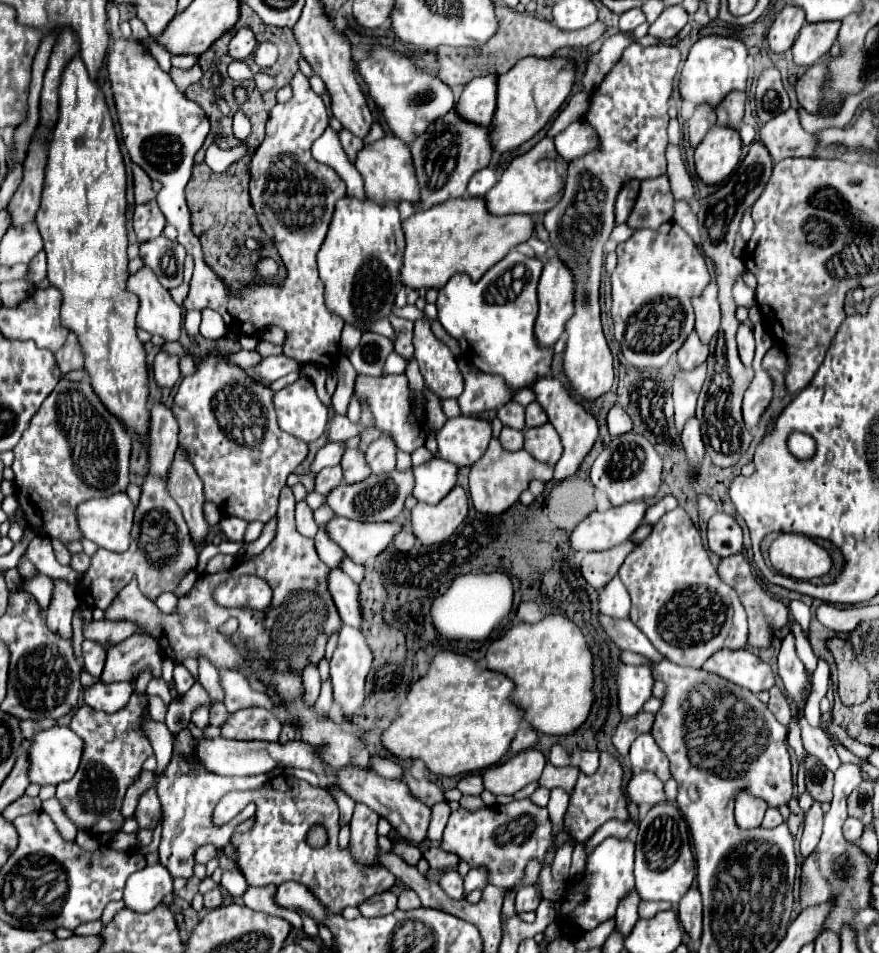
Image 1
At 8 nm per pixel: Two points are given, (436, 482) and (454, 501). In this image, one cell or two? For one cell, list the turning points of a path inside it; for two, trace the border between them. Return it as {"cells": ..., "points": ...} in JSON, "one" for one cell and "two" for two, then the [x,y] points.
{"cells":"two","points":[[418,501],[426,502],[427,504],[432,505],[438,504],[453,489],[453,486],[456,486],[458,484]]}

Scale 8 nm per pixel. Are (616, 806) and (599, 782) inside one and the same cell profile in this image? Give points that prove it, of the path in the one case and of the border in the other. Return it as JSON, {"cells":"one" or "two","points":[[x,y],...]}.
{"cells":"one","points":[[606,796]]}

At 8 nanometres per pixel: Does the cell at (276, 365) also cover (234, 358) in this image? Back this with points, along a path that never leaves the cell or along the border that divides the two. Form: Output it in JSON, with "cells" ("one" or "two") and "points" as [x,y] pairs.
{"cells":"two","points":[[249,371],[251,368],[258,365],[263,360],[263,357]]}

